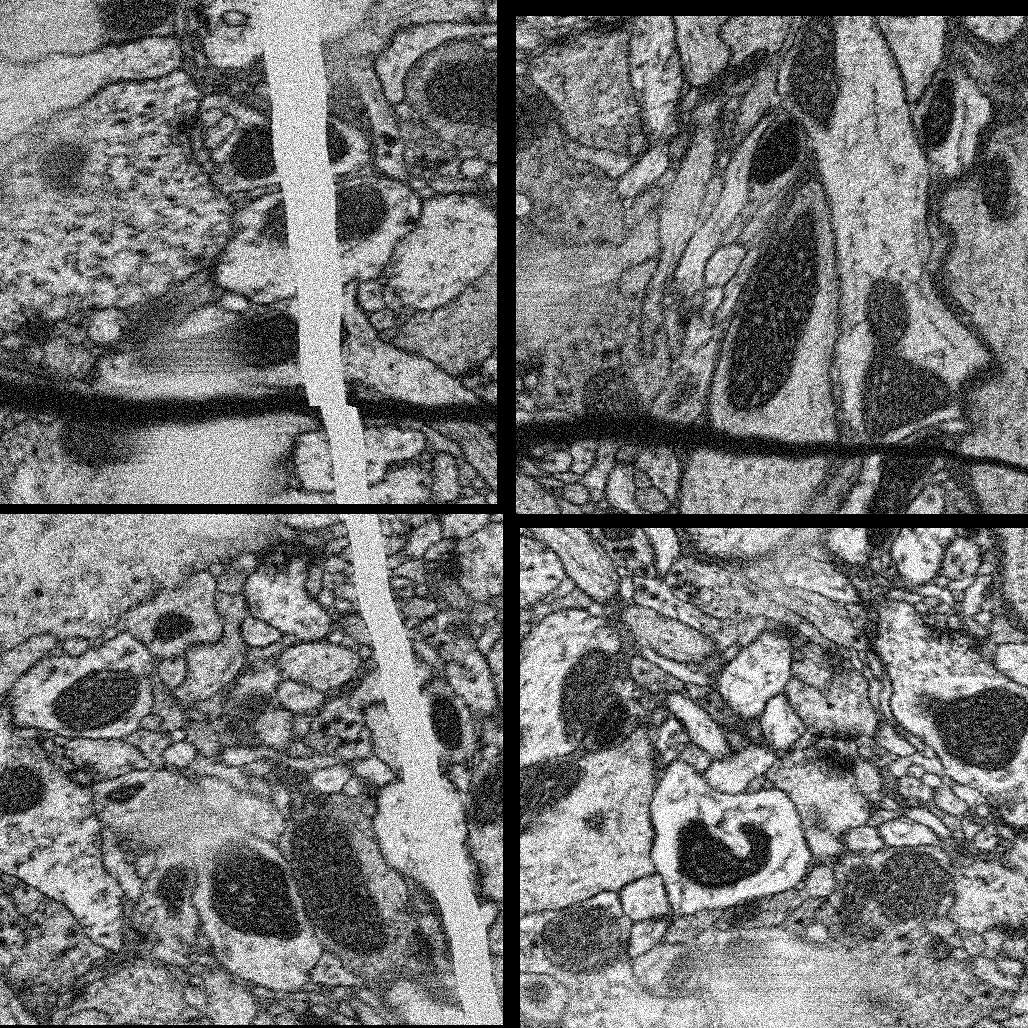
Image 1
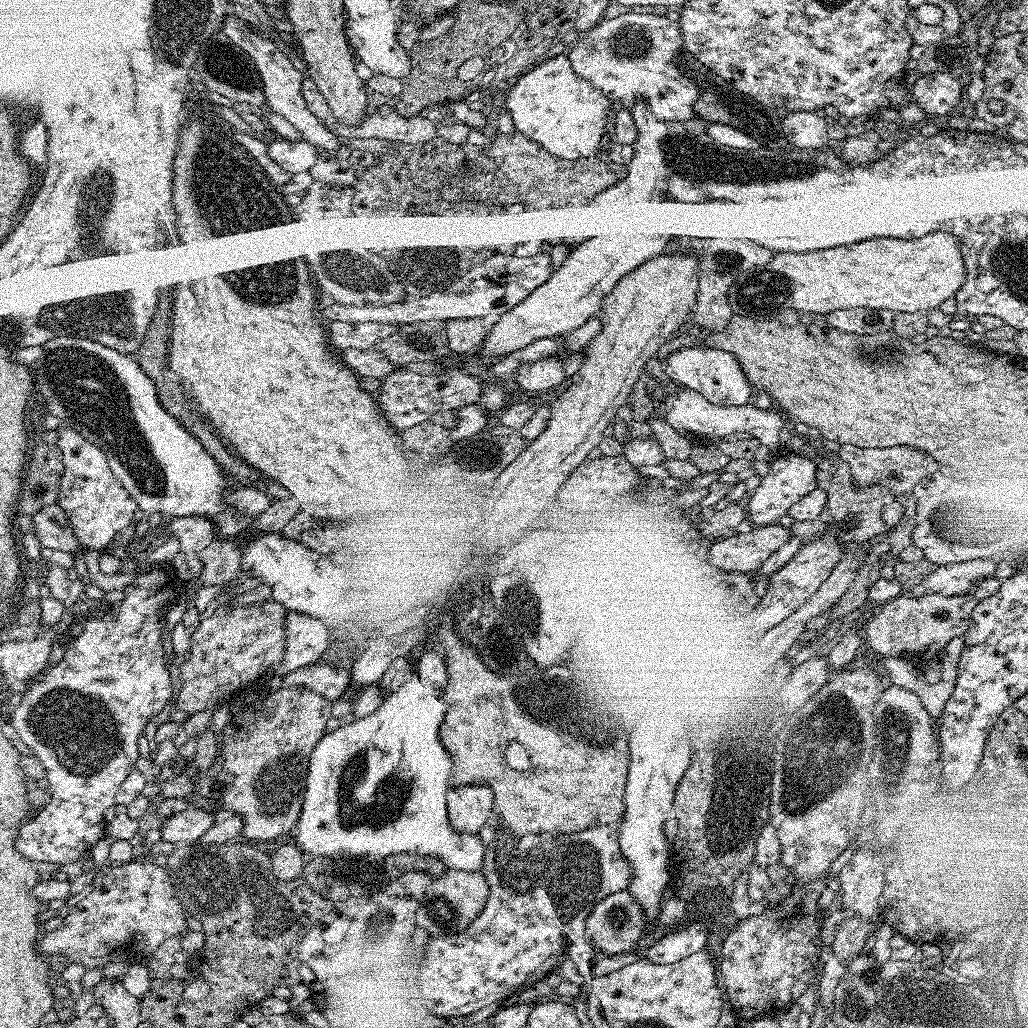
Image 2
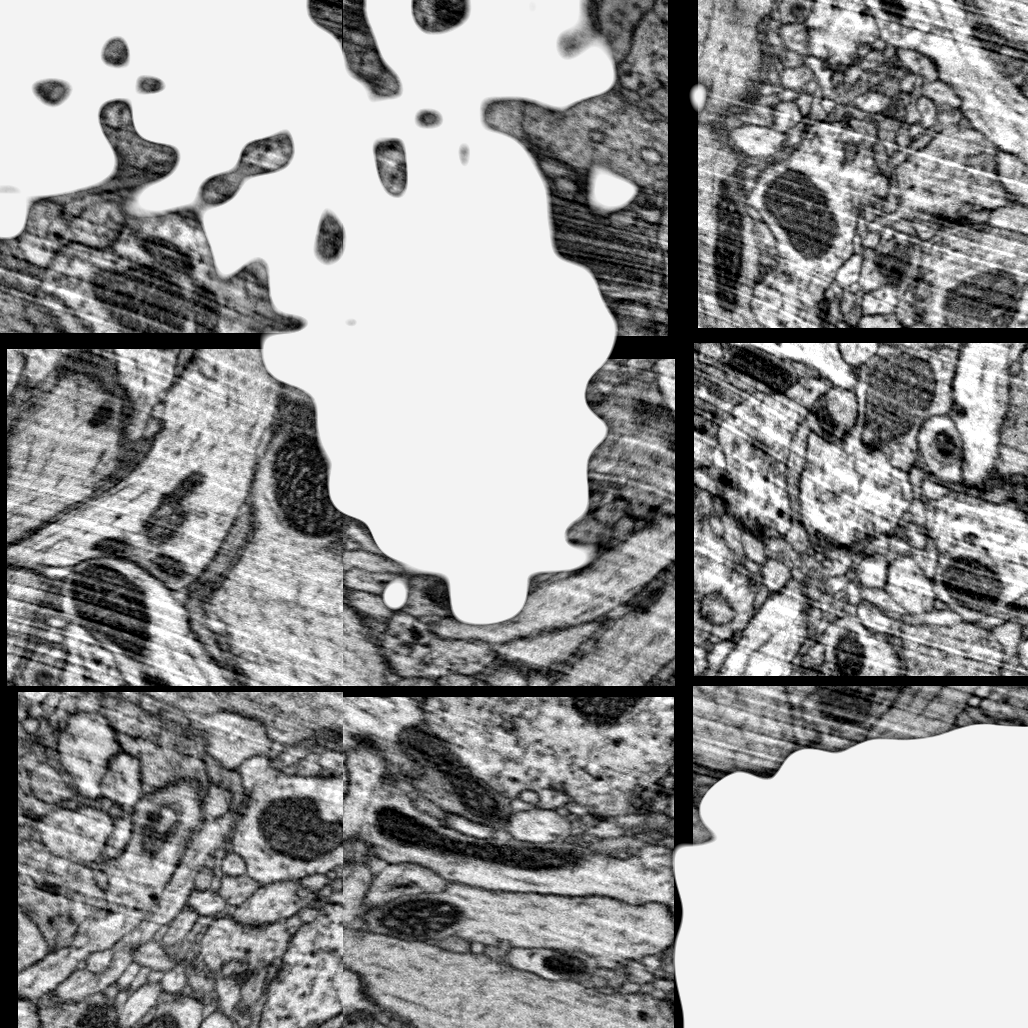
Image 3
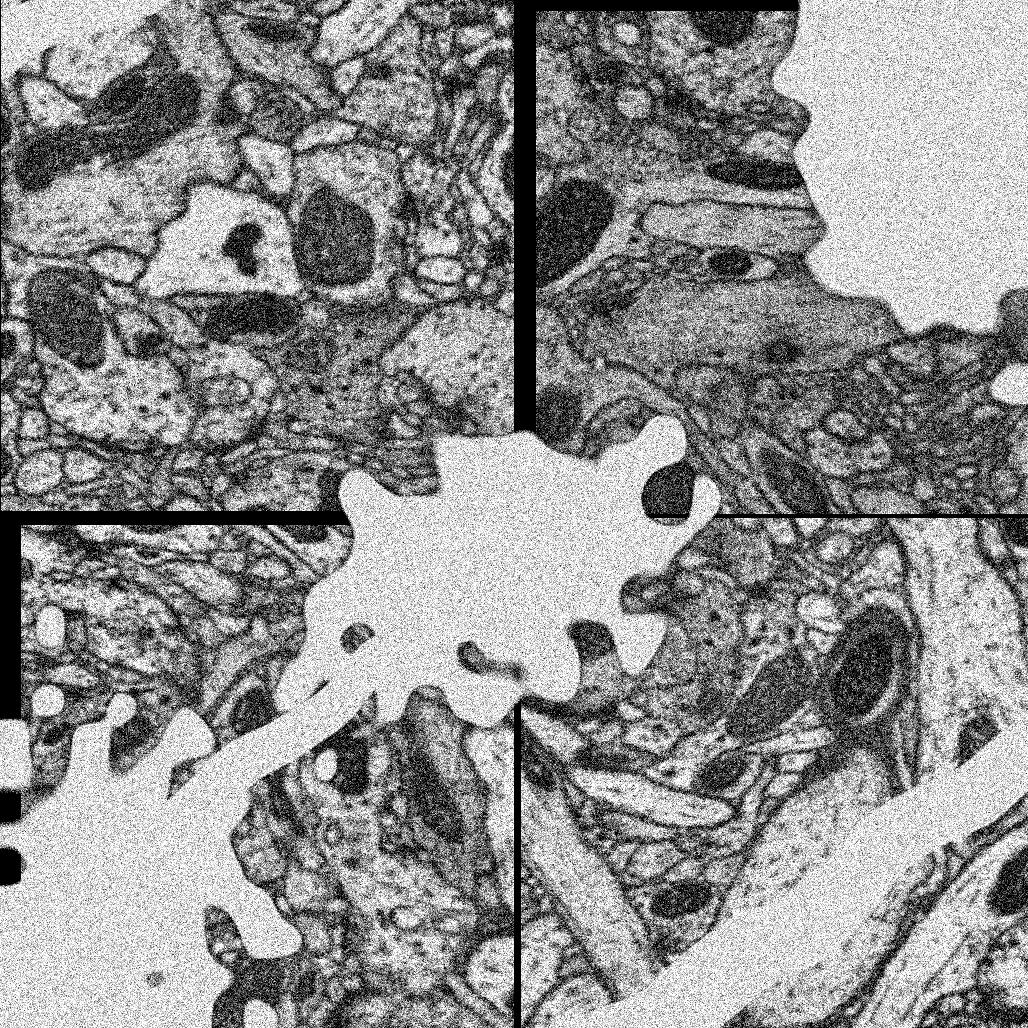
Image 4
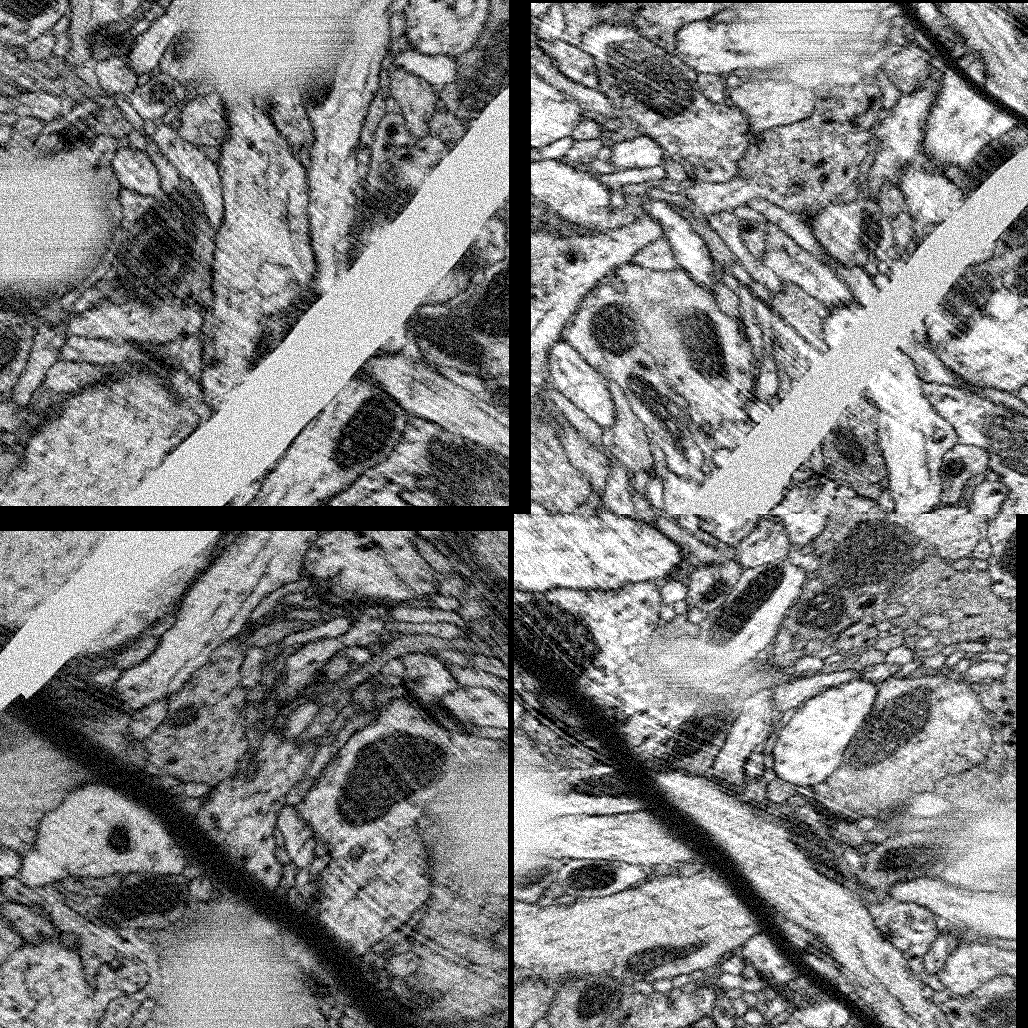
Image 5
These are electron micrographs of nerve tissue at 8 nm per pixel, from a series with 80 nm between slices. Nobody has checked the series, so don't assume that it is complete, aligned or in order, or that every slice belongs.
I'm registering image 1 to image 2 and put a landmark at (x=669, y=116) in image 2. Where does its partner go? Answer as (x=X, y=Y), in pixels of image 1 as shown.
(x=272, y=296)

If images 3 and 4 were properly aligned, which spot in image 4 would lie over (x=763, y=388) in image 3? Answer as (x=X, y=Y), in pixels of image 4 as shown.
(x=234, y=336)

